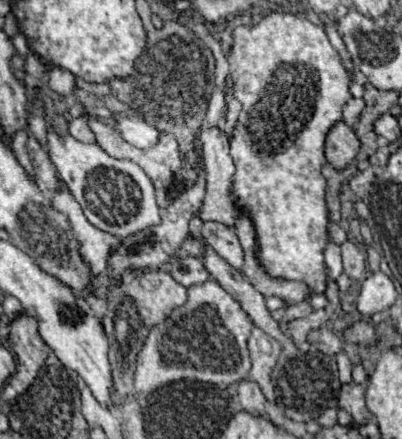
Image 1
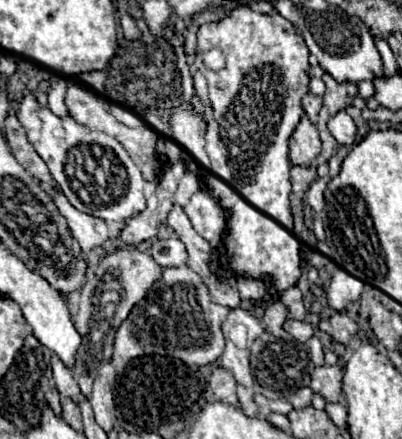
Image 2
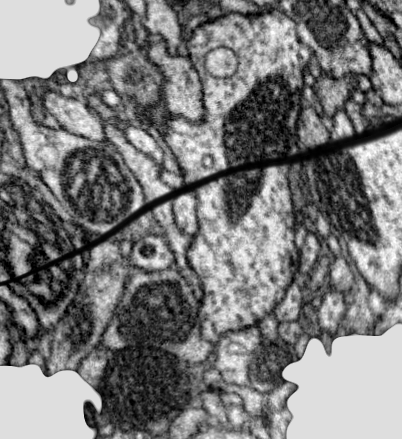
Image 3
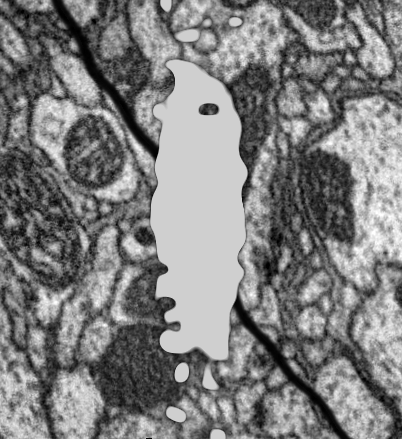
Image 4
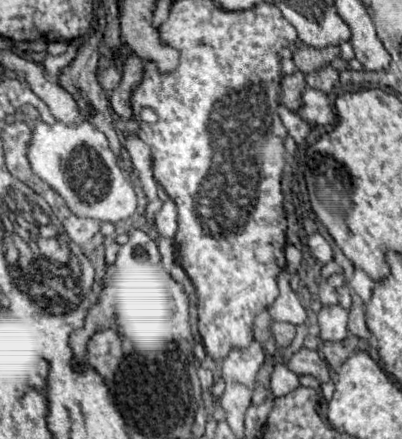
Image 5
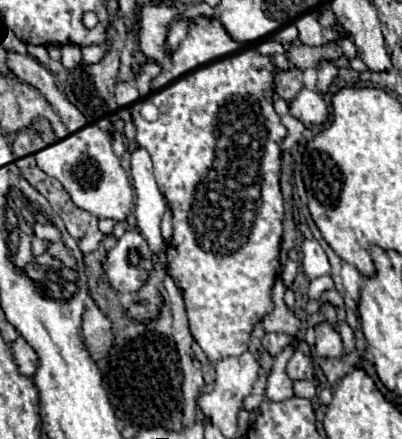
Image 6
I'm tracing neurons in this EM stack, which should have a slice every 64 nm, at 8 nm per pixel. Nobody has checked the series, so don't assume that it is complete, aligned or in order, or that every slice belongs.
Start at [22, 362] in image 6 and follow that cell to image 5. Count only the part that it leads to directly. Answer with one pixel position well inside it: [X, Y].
[38, 369]

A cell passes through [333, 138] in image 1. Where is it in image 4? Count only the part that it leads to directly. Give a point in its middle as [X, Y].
[290, 102]

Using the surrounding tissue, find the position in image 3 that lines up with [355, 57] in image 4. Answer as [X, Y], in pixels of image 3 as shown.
[364, 73]

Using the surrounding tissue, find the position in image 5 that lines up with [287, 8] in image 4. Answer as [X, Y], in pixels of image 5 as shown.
[287, 6]

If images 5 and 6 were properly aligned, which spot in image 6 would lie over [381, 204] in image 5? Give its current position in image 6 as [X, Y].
[378, 205]

